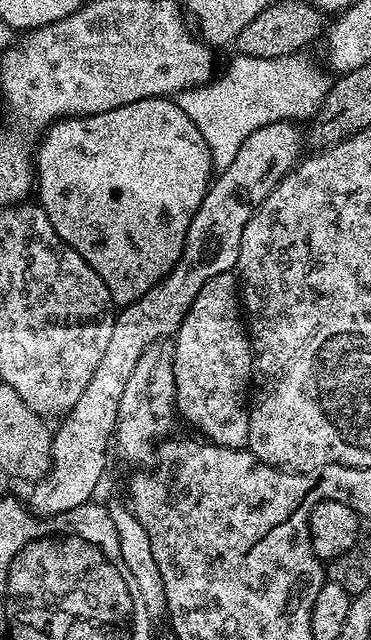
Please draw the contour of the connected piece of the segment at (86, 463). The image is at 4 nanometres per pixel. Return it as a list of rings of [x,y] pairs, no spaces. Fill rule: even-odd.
[[[279,121],[278,123],[270,123],[266,127],[260,127],[258,131],[254,131],[254,135],[250,135],[250,139],[246,139],[246,143],[242,143],[242,147],[238,147],[238,155],[234,155],[234,160],[230,162],[230,167],[219,170],[215,174],[214,180],[211,185],[208,186],[206,195],[202,199],[202,203],[198,207],[198,211],[194,215],[194,219],[190,219],[190,227],[186,231],[186,239],[184,240],[184,250],[180,252],[180,258],[176,260],[176,266],[169,271],[163,279],[161,279],[154,287],[150,287],[150,291],[146,291],[146,295],[142,295],[134,303],[123,306],[117,312],[116,322],[114,323],[114,332],[110,335],[110,340],[106,347],[106,352],[102,355],[102,360],[99,361],[98,367],[94,370],[94,375],[90,378],[90,383],[86,383],[86,388],[82,391],[82,396],[78,398],[78,403],[74,403],[74,407],[68,413],[63,414],[59,418],[58,424],[55,426],[52,434],[52,462],[48,468],[48,474],[45,477],[40,478],[31,486],[32,494],[26,497],[26,504],[29,509],[38,517],[53,517],[54,515],[60,515],[66,511],[70,511],[74,507],[82,507],[89,504],[93,500],[92,497],[96,493],[96,488],[100,485],[100,480],[104,477],[104,468],[108,465],[108,449],[110,453],[110,442],[113,440],[116,432],[116,420],[118,419],[118,403],[122,403],[122,391],[126,391],[126,383],[130,379],[130,375],[134,372],[134,366],[138,364],[138,358],[142,356],[142,351],[146,351],[146,347],[150,347],[150,343],[155,341],[163,341],[171,338],[180,329],[182,319],[186,315],[186,311],[190,311],[190,303],[194,303],[194,299],[198,299],[198,291],[202,291],[202,283],[206,283],[206,279],[210,279],[214,275],[219,273],[231,273],[236,268],[236,260],[238,259],[238,251],[240,250],[240,244],[242,243],[242,231],[246,227],[246,223],[250,223],[250,219],[254,215],[254,211],[259,207],[264,200],[270,195],[270,191],[274,191],[274,187],[281,181],[290,170],[296,168],[298,162],[301,160],[302,152],[300,148],[303,147],[304,141],[306,145],[306,137],[300,134],[301,126],[295,121]]]

